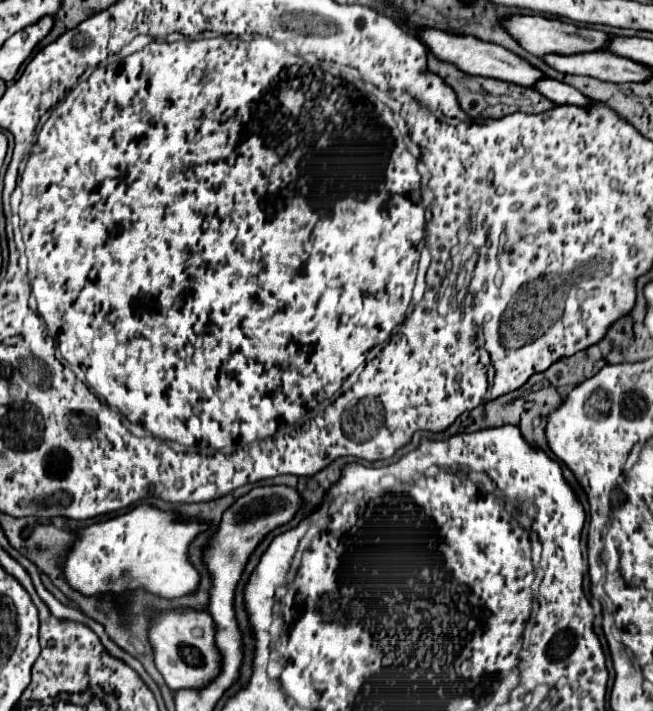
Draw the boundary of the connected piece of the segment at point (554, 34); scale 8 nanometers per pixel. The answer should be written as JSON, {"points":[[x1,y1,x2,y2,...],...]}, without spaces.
{"points":[[513,15,509,19,503,21,503,27,509,31,509,35,513,39,517,39,517,43,527,49,529,53,543,57,549,53,557,53,557,55,575,55,575,53,591,53,591,51,605,51,607,43,609,43,609,35,597,29,589,29,589,27,579,27,573,23,565,23,559,19,545,19,539,15]]}

